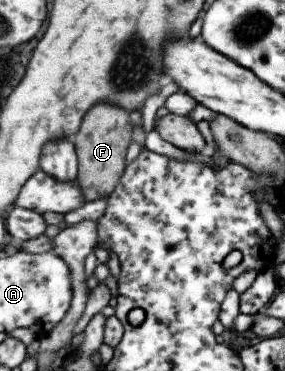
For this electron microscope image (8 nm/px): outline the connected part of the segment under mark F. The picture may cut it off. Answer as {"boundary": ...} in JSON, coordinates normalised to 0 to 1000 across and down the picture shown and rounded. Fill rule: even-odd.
{"boundary":[[[344,278],[344,288],[330,288],[330,299],[316,299],[316,310],[302,310],[302,332],[288,332],[288,353],[274,348],[253,369],[270,418],[263,482],[284,499],[302,544],[393,523],[400,501],[411,499],[418,477],[428,472],[439,453],[435,415],[463,383],[456,372],[463,337],[449,307],[432,288]]]}

